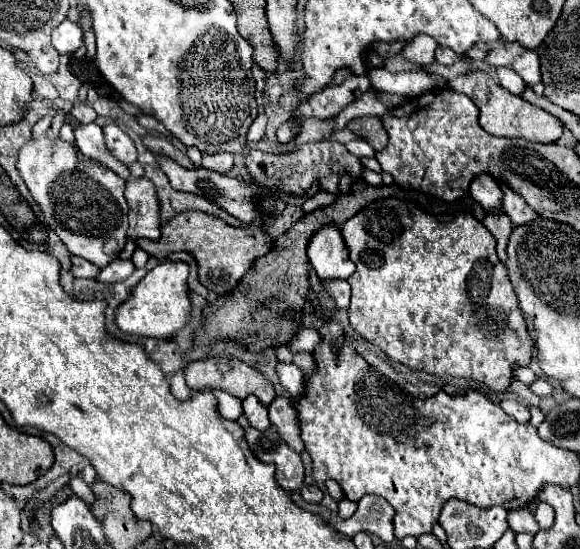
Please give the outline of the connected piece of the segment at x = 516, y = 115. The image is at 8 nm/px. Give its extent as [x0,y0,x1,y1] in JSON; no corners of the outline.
[448,69,564,143]

